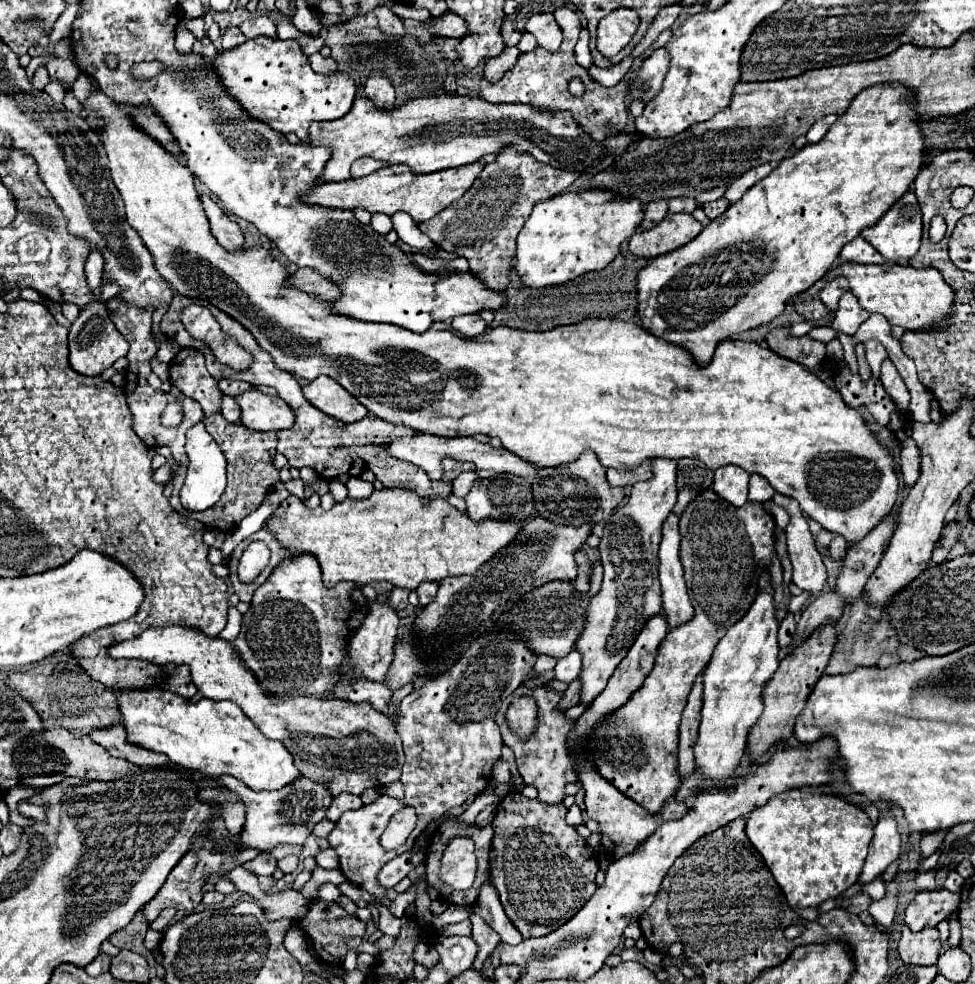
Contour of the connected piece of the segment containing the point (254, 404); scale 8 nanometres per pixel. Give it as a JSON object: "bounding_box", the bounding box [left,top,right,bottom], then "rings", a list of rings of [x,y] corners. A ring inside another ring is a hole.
{"bounding_box":[235,388,295,430],"rings":[[[251,388],[239,396],[235,396],[237,406],[241,408],[241,424],[259,430],[283,430],[293,426],[295,414],[289,410],[289,404],[279,396],[267,396],[257,388]]]}

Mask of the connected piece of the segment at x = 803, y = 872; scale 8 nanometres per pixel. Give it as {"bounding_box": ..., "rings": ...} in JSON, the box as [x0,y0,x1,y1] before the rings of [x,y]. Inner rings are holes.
{"bounding_box":[747,790,873,908],"rings":[[[787,790],[783,794],[773,796],[765,806],[753,810],[747,816],[747,836],[751,844],[757,848],[757,852],[763,856],[777,884],[781,886],[789,906],[807,908],[807,906],[819,906],[829,898],[839,898],[847,888],[851,888],[859,880],[863,862],[867,858],[869,842],[873,838],[873,824],[861,808],[837,796]]]}

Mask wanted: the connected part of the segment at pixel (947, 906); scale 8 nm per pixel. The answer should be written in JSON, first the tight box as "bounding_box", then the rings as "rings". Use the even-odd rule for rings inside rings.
{"bounding_box":[905,890,959,932],"rings":[[[949,890],[919,892],[905,912],[905,924],[913,932],[919,932],[927,926],[937,926],[939,922],[947,920],[949,914],[957,910],[957,906],[959,894],[953,894]]]}

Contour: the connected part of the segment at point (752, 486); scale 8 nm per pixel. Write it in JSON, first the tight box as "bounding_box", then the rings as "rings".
{"bounding_box":[749,474,775,502],"rings":[[[757,474],[751,476],[751,482],[749,482],[749,500],[751,502],[767,502],[767,500],[771,500],[773,494],[775,494],[775,490],[769,486],[769,482],[765,482]]]}

